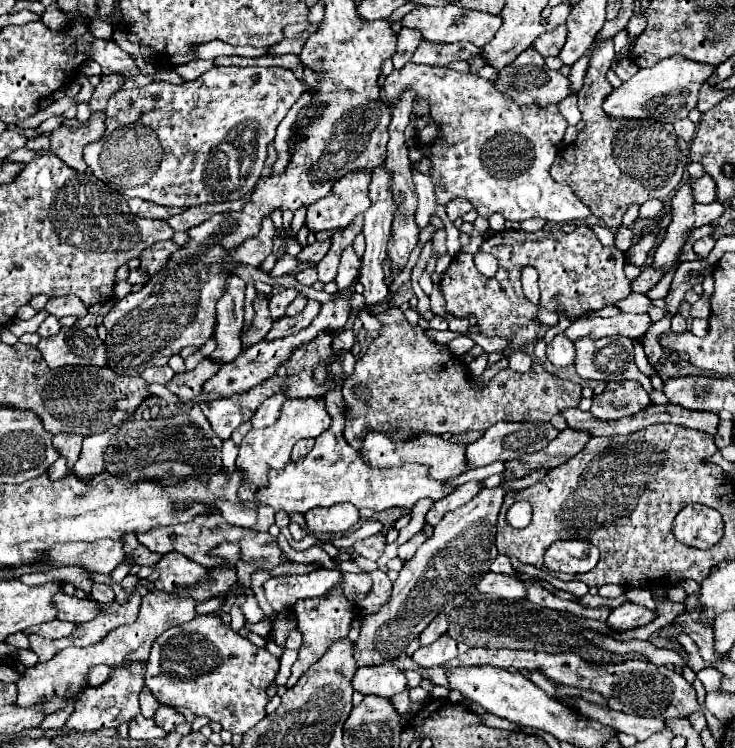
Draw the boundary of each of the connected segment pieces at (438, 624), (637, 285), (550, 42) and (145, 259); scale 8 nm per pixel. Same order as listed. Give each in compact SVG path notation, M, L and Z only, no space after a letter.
M441 613L441 615L437 615L437 617L429 623L429 627L419 635L419 643L421 643L423 647L427 647L427 645L431 645L433 641L437 641L441 635L445 635L445 631L447 631L447 617Z
M645 267L645 269L641 271L641 275L639 275L639 279L633 281L633 291L637 291L637 293L647 293L649 289L653 289L653 287L661 281L663 275L665 275L665 273L663 273L661 269Z
M561 25L553 31L543 33L533 45L543 57L555 57L555 55L559 55L565 39L567 39L567 25Z
M159 241L159 243L155 243L155 247L149 247L147 251L143 251L143 255L139 257L141 267L145 267L149 271L149 275L153 275L163 267L163 263L169 259L171 251L177 251L177 249L179 247L173 241Z

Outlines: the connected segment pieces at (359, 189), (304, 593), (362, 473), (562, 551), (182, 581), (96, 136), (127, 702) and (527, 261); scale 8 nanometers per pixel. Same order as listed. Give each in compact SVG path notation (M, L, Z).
M355 171L355 175L339 179L323 199L307 207L305 227L311 233L347 227L359 213L367 211L369 183L371 171Z
M319 569L307 575L291 575L291 577L273 577L265 581L265 597L271 607L281 613L293 607L297 599L319 597L335 585L343 583L343 573L335 569Z
M337 359L331 365L331 383L335 387L325 393L325 407L331 415L331 427L317 437L315 447L305 459L297 463L289 461L289 465L283 471L271 471L269 485L257 493L259 495L257 499L271 505L275 511L285 509L289 515L293 515L293 513L307 513L309 509L315 509L315 507L331 507L335 503L353 503L359 509L369 507L375 511L385 511L393 507L411 511L419 499L427 497L431 501L439 501L447 497L449 493L453 493L455 487L447 487L441 481L435 481L433 477L429 477L427 465L411 463L399 469L371 467L359 455L359 451L355 451L343 439L343 427L345 427L343 395L341 395L343 381L345 381L345 371L341 367L341 359Z
M557 541L545 553L545 567L559 573L587 573L599 561L599 549L587 541Z
M165 553L157 563L157 569L159 569L159 579L155 581L155 587L165 591L195 587L195 583L203 579L203 575L207 573L203 565L193 563L191 559L179 553Z
M103 111L93 113L85 127L81 129L65 129L59 127L51 135L51 153L59 157L65 165L69 165L73 171L83 173L87 169L87 163L83 161L83 147L87 143L99 141L105 131L103 123Z
M133 663L131 667L113 667L115 675L103 687L89 687L83 691L83 699L79 699L79 707L67 719L67 727L75 731L97 731L107 727L119 727L121 723L129 723L139 713L139 693L145 681L145 665Z
M579 225L573 233L563 233L563 231L535 231L535 233L527 233L527 231L499 231L491 237L487 237L483 241L483 245L479 247L479 251L483 253L491 253L493 257L497 257L499 261L499 269L495 273L495 277L485 277L477 271L475 263L473 263L473 255L471 253L459 253L455 255L453 263L449 265L449 269L445 271L439 287L445 299L445 311L453 317L469 317L473 315L477 319L477 327L481 329L481 335L493 337L511 337L509 347L511 349L523 349L527 343L537 341L539 331L543 331L545 327L535 323L537 317L537 307L533 303L529 303L529 299L523 295L521 289L521 271L523 267L531 265L537 269L539 273L539 289L541 289L541 301L539 305L543 309L555 311L557 307L563 307L563 311L569 315L571 321L575 321L577 317L585 315L587 311L597 311L603 309L607 305L613 305L619 299L625 299L631 293L631 281L625 277L625 259L623 259L623 251L619 251L617 247L607 247L603 245L595 233L585 227Z

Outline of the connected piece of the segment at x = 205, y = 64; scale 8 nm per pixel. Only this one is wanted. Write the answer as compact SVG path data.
M197 59L197 61L191 61L187 65L179 65L175 67L175 73L183 79L183 81L193 81L197 79L199 75L203 75L205 71L209 71L213 67L213 59Z

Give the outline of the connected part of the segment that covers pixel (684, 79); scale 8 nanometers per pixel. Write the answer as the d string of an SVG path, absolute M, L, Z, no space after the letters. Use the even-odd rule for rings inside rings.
M673 55L649 69L639 69L629 81L605 99L603 109L611 117L633 117L633 119L659 119L663 123L673 123L675 119L685 119L689 111L697 105L699 89L703 83L715 75L715 65L689 61L683 55Z

